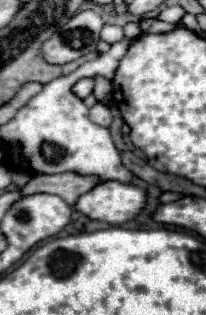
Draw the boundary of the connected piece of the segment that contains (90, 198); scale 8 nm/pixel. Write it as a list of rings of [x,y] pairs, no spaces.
[[[107,180],[77,200],[75,208],[85,216],[109,224],[123,224],[139,216],[145,208],[147,192],[133,184]]]

